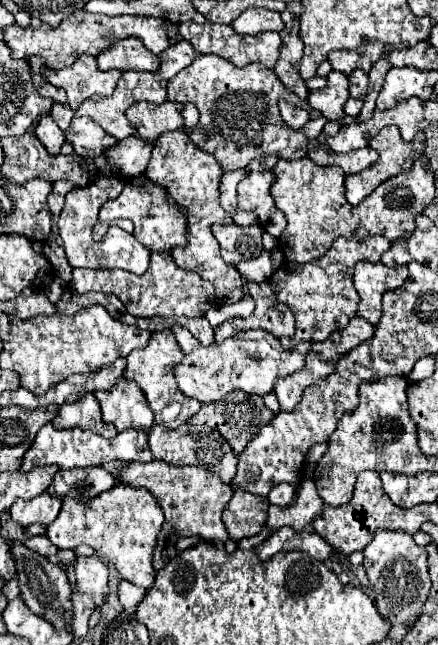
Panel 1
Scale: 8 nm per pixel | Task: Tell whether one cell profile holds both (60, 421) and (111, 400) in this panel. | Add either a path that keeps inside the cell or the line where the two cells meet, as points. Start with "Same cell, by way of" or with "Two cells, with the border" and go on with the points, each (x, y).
Two cells, with the border (94, 393), (95, 398), (97, 398), (100, 404), (102, 419), (105, 422), (113, 424), (113, 426), (115, 426), (115, 428), (117, 429), (118, 434)

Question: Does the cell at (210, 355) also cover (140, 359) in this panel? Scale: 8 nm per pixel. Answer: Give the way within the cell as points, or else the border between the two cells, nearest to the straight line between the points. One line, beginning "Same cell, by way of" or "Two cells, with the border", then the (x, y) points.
Two cells, with the border (172, 329), (181, 350), (184, 352), (184, 358), (175, 366), (175, 378), (177, 379), (180, 391), (184, 392), (184, 395), (190, 396)

